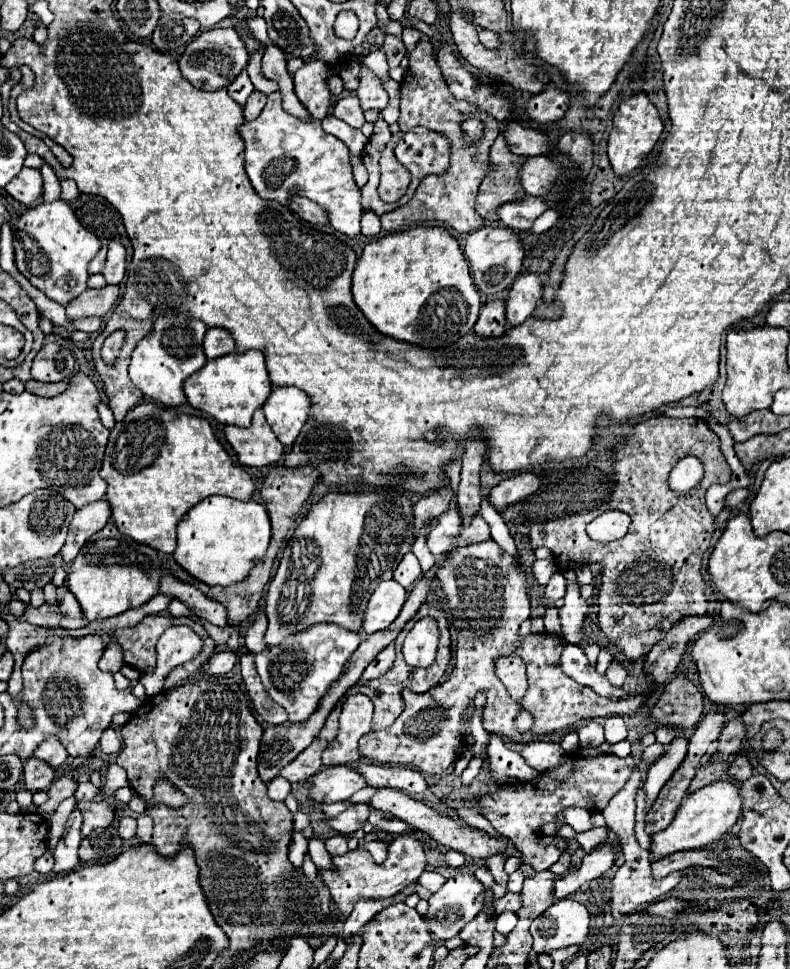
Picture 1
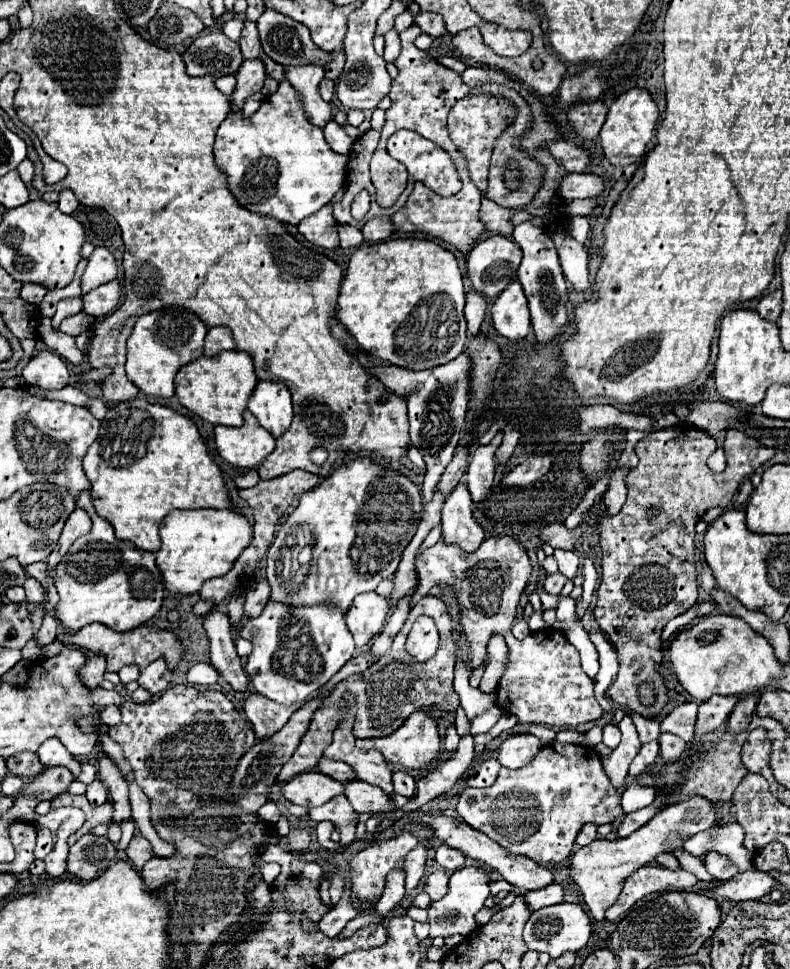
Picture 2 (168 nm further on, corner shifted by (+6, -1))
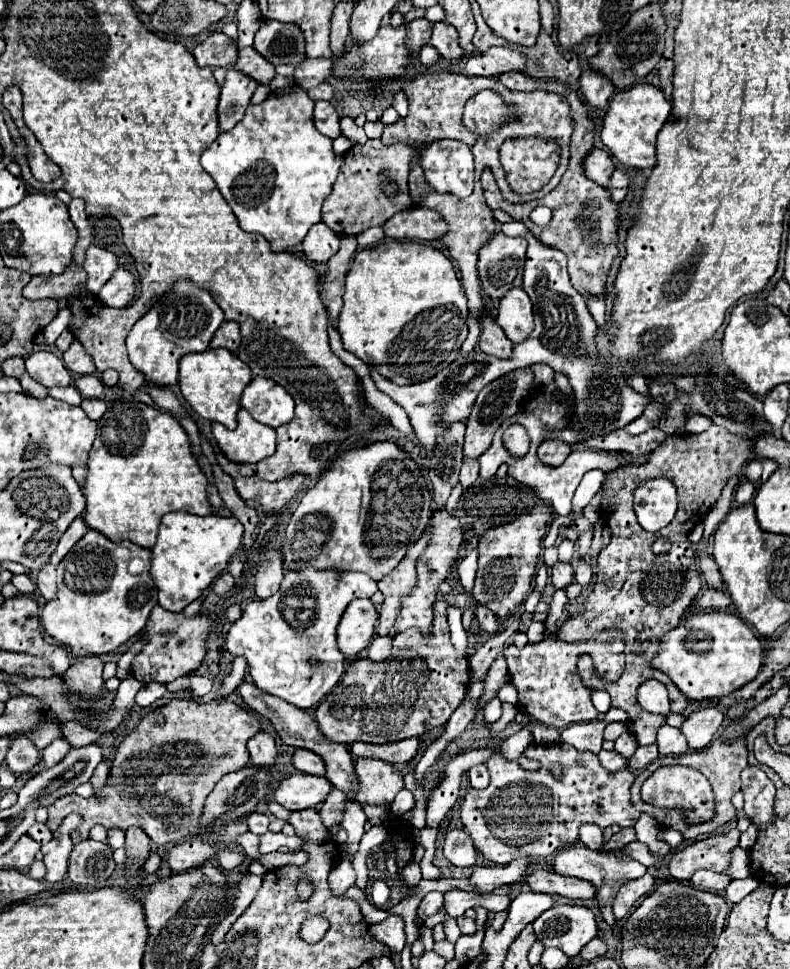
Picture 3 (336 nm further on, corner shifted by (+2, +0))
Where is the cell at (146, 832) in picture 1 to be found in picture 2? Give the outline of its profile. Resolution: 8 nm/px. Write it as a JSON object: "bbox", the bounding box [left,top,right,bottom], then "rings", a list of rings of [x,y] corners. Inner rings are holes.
{"bbox":[126,834,154,870],"rings":[[[134,834],[134,838],[130,840],[130,844],[126,848],[126,854],[136,870],[140,870],[146,864],[146,860],[150,860],[154,856],[150,842],[142,834]]]}

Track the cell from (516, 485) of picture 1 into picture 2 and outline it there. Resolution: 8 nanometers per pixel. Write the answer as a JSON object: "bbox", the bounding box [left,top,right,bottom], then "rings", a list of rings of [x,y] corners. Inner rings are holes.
{"bbox":[502,456,552,486],"rings":[[[532,456],[524,464],[518,464],[502,480],[502,486],[528,486],[540,480],[552,466],[550,456]]]}

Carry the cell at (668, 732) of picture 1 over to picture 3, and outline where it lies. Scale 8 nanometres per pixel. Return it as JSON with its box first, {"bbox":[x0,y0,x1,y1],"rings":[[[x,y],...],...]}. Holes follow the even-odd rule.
{"bbox":[680,707,724,751],"rings":[[[708,707],[692,713],[688,721],[680,727],[688,739],[688,747],[692,751],[704,749],[716,737],[722,721],[724,721],[724,715],[716,707]]]}

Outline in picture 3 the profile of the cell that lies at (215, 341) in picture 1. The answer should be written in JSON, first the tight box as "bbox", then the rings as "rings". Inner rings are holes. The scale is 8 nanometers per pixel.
{"bbox":[210,321,240,351],"rings":[[[224,321],[222,327],[214,333],[214,339],[210,343],[210,347],[224,347],[228,351],[236,351],[240,345],[240,327],[234,321]]]}

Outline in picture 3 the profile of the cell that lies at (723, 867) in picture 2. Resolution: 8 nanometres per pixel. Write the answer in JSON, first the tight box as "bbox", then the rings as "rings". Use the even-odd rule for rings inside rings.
{"bbox":[728,847,750,879],"rings":[[[736,847],[732,851],[732,863],[728,867],[730,875],[734,875],[734,879],[746,879],[750,877],[750,865],[748,865],[748,853],[740,847]]]}

